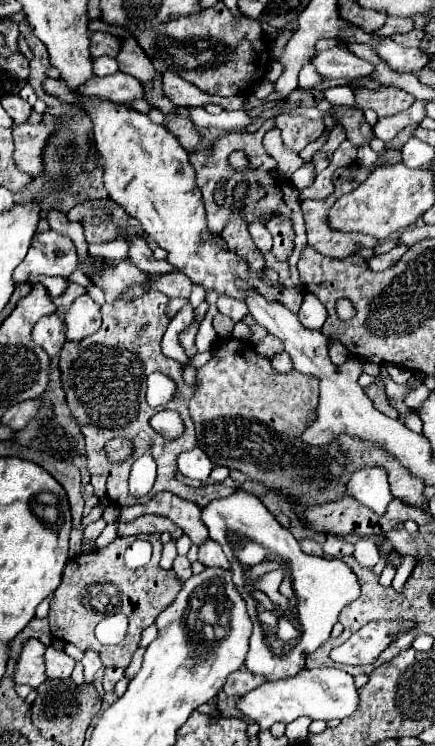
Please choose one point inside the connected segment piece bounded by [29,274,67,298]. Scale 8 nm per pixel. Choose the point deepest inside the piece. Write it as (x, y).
(56, 285)

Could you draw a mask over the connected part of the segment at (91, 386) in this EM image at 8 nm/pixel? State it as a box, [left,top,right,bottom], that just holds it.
[59,290,233,508]

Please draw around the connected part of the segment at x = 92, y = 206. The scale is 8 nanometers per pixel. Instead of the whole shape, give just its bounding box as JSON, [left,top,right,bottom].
[67,200,141,244]

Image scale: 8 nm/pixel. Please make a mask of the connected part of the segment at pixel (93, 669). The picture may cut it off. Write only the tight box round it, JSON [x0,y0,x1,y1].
[81,650,102,683]

